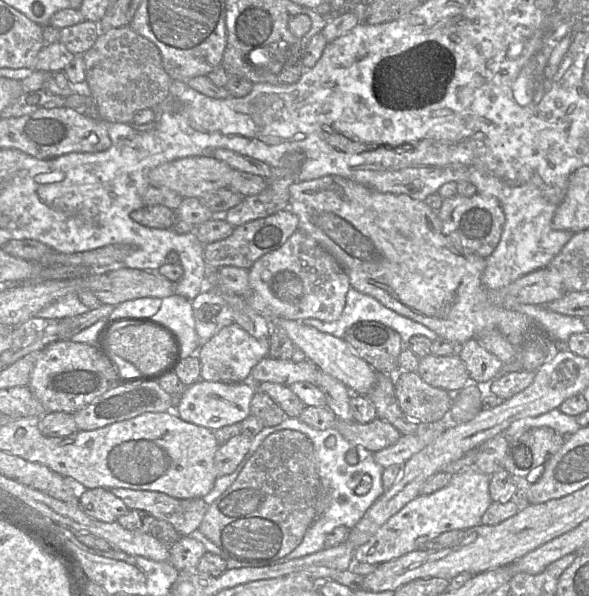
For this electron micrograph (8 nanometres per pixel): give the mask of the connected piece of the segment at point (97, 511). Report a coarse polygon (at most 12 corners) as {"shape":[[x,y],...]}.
{"shape":[[102,487],[81,490],[87,515],[107,523],[129,511],[122,499]]}

